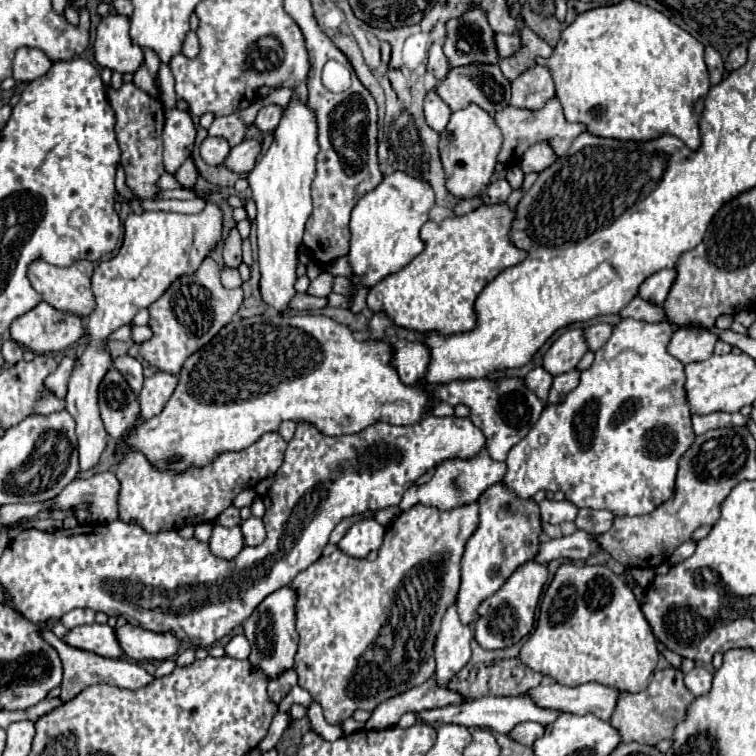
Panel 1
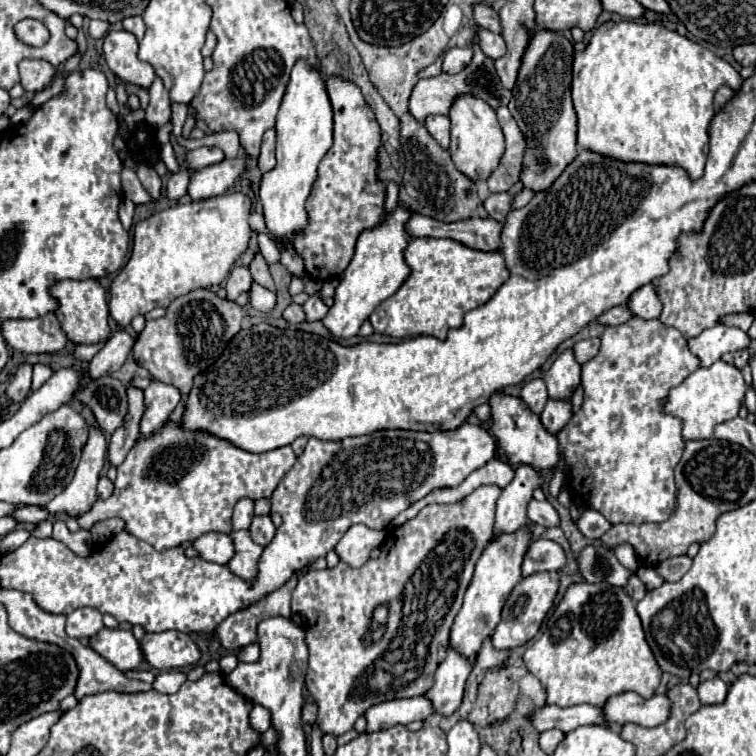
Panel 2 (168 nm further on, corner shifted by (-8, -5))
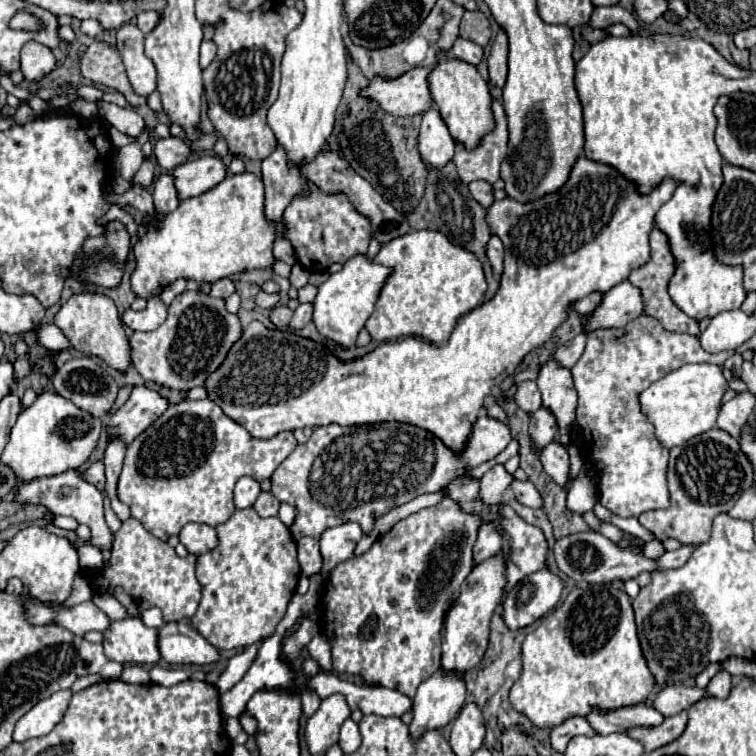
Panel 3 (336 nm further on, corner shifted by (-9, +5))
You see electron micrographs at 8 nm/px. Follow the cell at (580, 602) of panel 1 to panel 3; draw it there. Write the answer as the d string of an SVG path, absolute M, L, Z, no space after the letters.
M619 583L583 585L575 587L563 605L555 607L535 631L527 633L523 641L523 673L511 687L511 705L525 713L533 725L549 729L573 715L587 715L593 705L599 709L617 709L643 703L653 687L655 677L651 677L639 645L635 613L629 595Z

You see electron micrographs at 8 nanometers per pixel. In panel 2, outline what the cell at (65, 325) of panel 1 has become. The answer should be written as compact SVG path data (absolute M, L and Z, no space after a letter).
M54 313L38 319L6 319L2 321L6 343L22 353L54 353L68 343Z

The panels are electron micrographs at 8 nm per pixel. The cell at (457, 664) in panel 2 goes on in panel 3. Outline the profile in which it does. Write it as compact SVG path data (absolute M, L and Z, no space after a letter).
M439 669L423 681L413 697L411 735L419 737L427 729L443 729L465 703L465 681L459 671Z

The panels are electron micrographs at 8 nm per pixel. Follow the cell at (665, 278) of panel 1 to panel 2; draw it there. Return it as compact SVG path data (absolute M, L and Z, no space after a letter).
M648 283L636 289L628 299L628 311L640 319L656 319L662 311L662 303L658 303L658 295L654 295L654 285Z

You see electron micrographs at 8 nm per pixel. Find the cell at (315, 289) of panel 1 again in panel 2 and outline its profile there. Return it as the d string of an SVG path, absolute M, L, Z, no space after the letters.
M312 295L308 297L308 301L302 305L304 313L306 313L306 321L320 321L324 319L328 307L322 303L322 299L318 295Z

